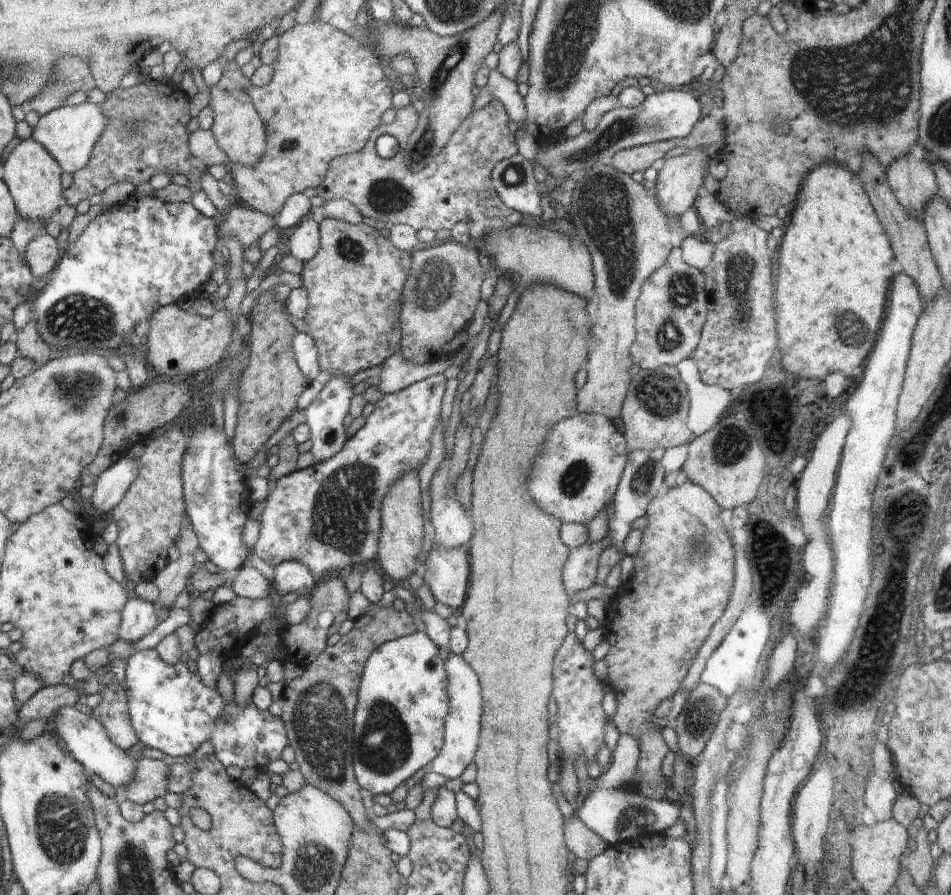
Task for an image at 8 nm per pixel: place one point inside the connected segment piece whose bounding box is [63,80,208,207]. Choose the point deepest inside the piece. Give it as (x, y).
(156, 114)

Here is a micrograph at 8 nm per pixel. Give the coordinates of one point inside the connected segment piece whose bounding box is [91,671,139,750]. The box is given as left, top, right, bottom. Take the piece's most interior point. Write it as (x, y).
(112, 712)

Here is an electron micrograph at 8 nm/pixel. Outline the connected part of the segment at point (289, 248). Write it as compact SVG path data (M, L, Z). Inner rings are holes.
M308 216L290 228L283 244L285 253L304 263L312 260L320 248L319 218Z

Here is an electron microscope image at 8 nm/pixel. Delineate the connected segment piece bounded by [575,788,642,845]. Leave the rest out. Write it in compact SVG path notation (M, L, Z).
M593 789L580 794L580 806L575 815L606 843L614 845L619 841L618 818L626 808L641 802L639 796L628 790Z

